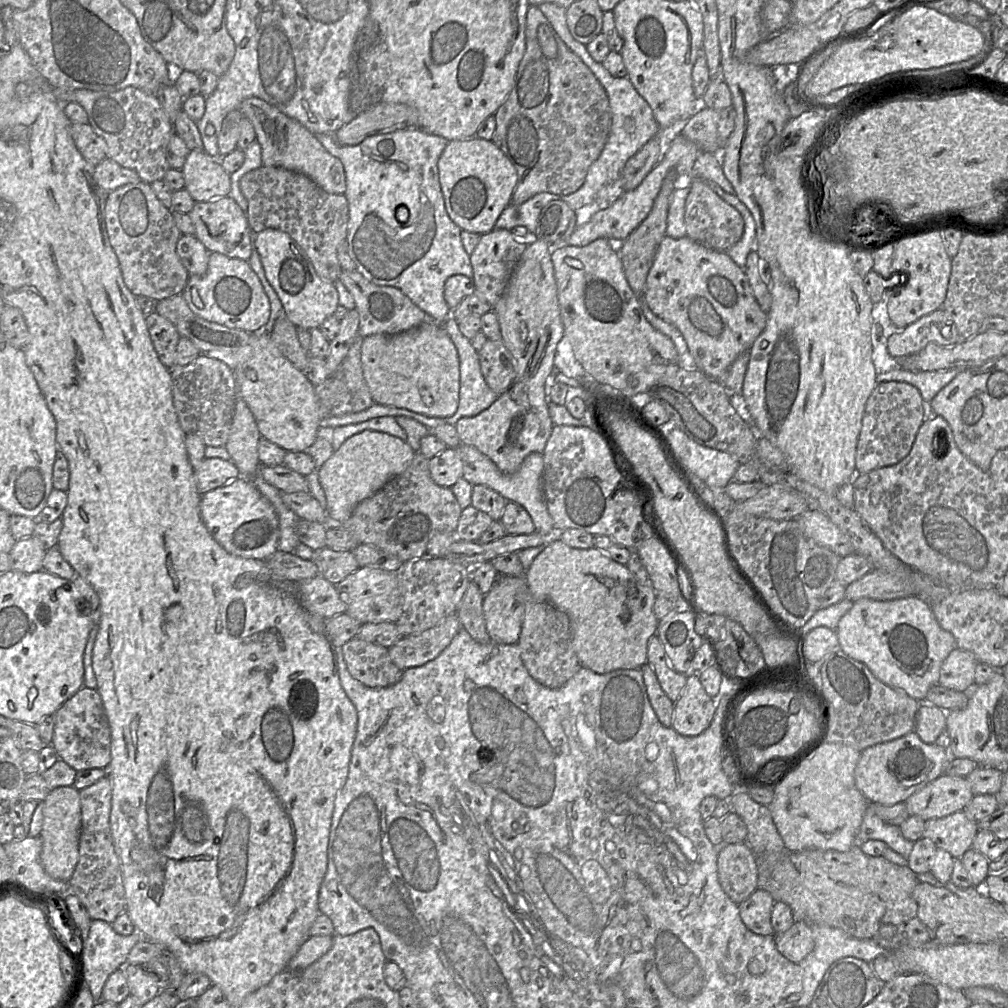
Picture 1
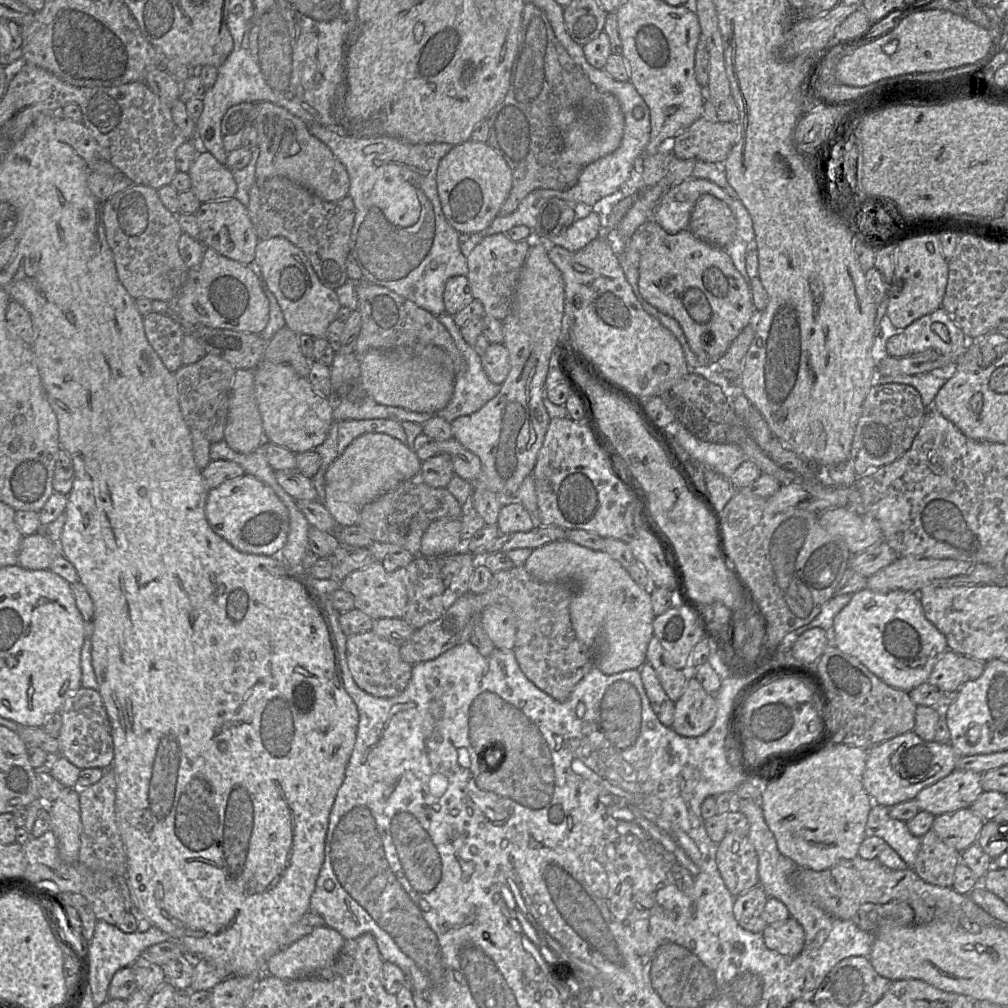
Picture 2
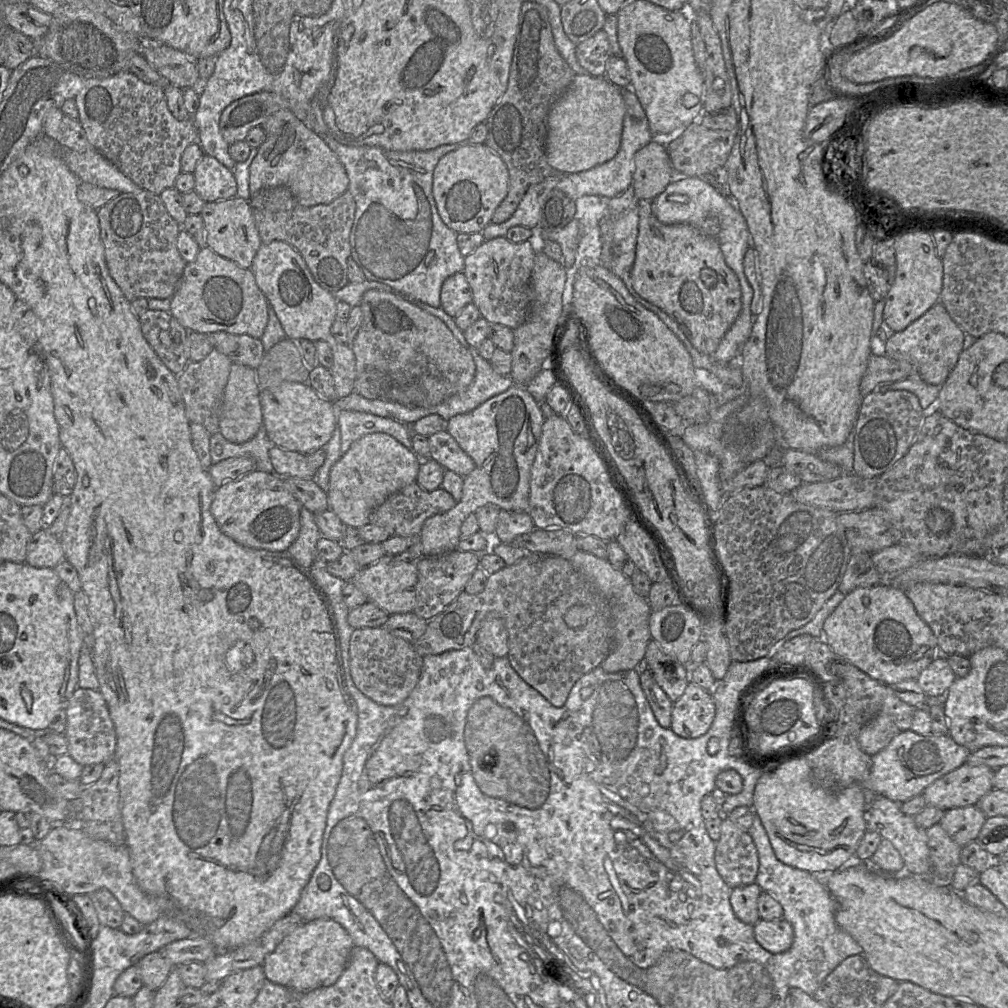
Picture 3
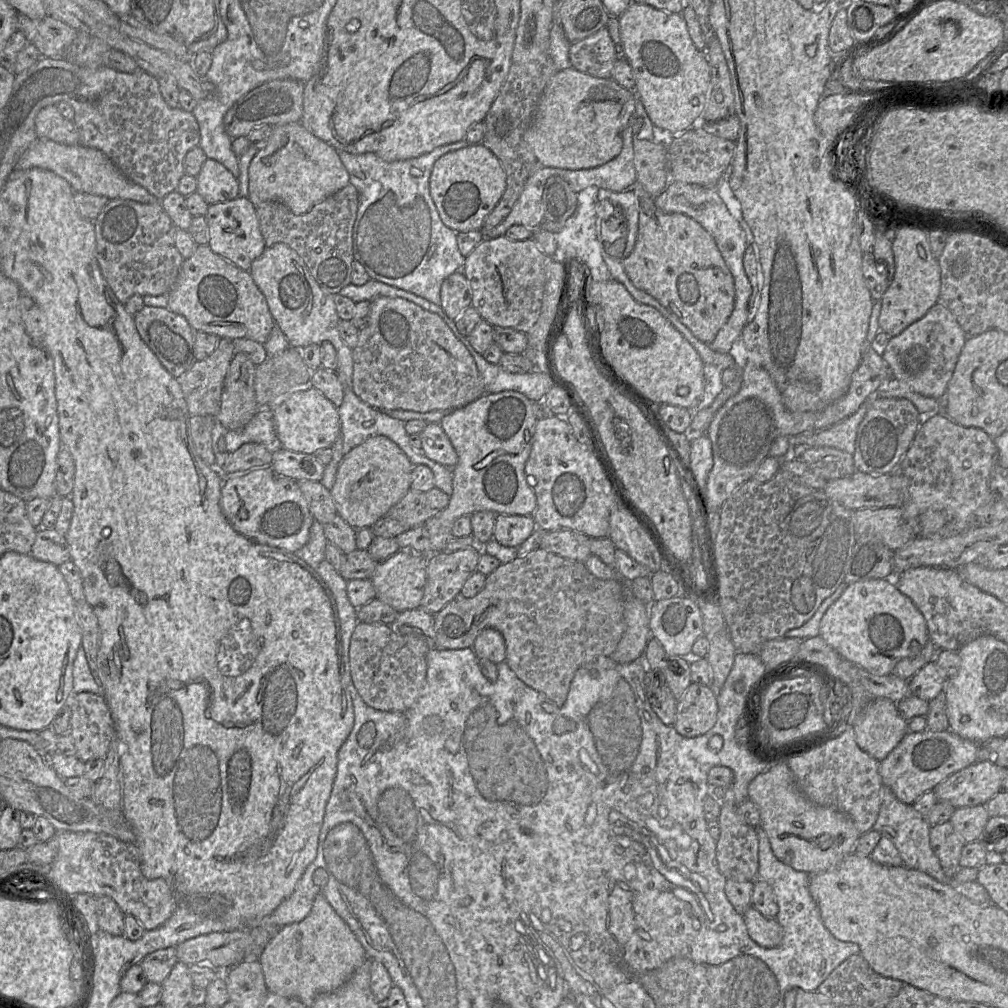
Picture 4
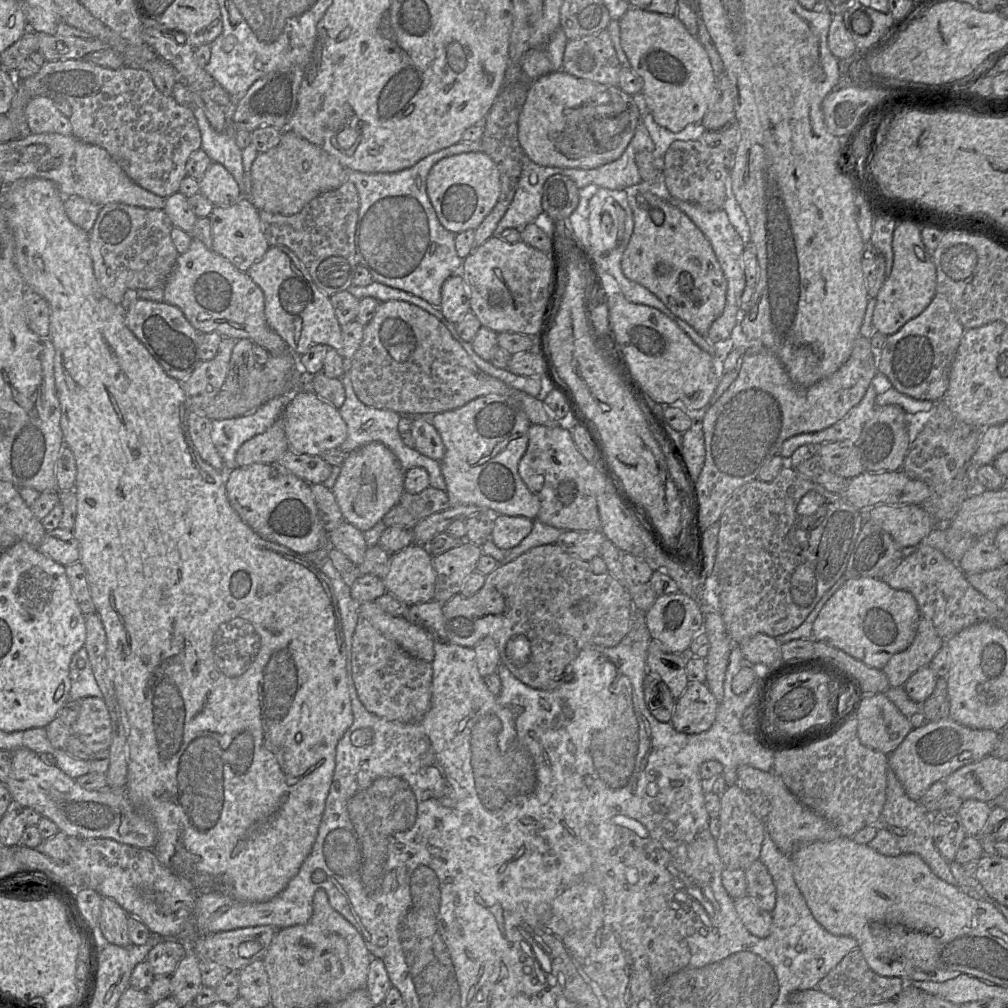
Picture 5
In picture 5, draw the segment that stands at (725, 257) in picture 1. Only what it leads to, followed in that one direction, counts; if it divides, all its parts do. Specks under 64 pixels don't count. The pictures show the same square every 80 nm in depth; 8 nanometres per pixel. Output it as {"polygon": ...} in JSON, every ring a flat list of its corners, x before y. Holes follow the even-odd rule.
{"polygon":[[623,190,628,193,634,229,622,255,621,269,626,278,634,281,659,298,677,317,706,336,713,322,721,316,726,305,727,280,710,241,694,222,669,199,652,192]]}

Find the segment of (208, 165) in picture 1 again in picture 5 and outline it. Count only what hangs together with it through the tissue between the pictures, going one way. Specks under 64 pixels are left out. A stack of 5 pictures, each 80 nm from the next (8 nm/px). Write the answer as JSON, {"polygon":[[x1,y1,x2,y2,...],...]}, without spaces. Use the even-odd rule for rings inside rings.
{"polygon":[[211,162,199,182,199,193,214,206,231,206,243,195,233,176,219,163]]}

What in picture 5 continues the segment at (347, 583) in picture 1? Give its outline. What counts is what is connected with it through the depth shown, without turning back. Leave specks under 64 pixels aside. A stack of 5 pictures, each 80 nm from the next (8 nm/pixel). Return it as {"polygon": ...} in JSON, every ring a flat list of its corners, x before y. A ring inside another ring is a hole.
{"polygon":[[411,544,393,554,390,569,382,579,387,593,409,607,417,603,428,602,434,598,436,574,431,555,424,546]]}

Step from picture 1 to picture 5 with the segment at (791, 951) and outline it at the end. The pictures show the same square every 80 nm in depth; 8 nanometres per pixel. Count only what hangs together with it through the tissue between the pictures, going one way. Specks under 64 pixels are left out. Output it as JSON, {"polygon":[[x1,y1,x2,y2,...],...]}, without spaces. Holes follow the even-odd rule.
{"polygon":[[745,895,734,899,734,907,745,928,754,936,765,938,772,928,771,913,760,908,751,897]]}

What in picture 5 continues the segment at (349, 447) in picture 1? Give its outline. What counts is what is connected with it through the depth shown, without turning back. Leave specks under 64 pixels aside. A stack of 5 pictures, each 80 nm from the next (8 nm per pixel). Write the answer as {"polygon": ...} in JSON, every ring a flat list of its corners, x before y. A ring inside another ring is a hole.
{"polygon":[[374,441,347,455,331,490,344,520,365,532,399,503,404,493,404,478,405,471,393,452,383,443]]}

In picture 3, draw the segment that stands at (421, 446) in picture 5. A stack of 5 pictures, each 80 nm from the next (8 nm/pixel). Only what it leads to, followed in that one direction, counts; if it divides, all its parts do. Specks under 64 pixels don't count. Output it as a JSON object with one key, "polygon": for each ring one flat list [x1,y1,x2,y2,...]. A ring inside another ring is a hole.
{"polygon":[[447,431,429,436,428,443,429,458,438,462,444,469,464,477,475,468,474,461]]}

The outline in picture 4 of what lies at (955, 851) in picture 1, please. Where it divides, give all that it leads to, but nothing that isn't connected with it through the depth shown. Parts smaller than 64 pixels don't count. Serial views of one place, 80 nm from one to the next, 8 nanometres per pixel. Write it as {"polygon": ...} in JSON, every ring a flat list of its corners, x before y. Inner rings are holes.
{"polygon":[[985,805,955,808,948,821,952,824,955,832,966,843,977,841,983,832,989,814]]}

